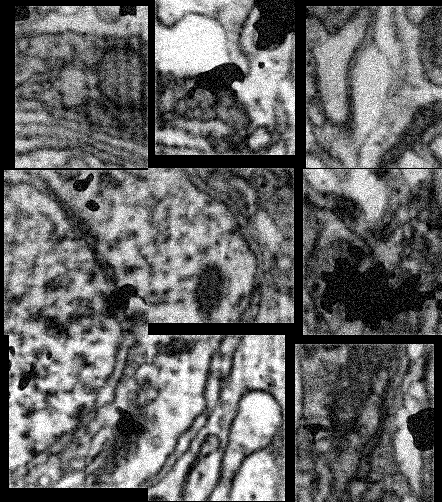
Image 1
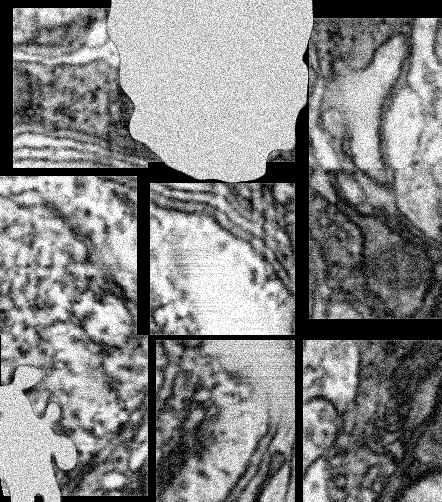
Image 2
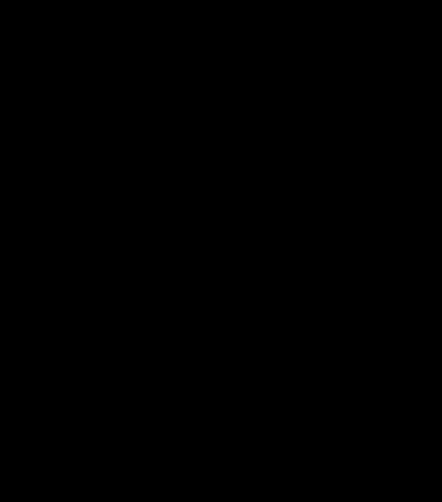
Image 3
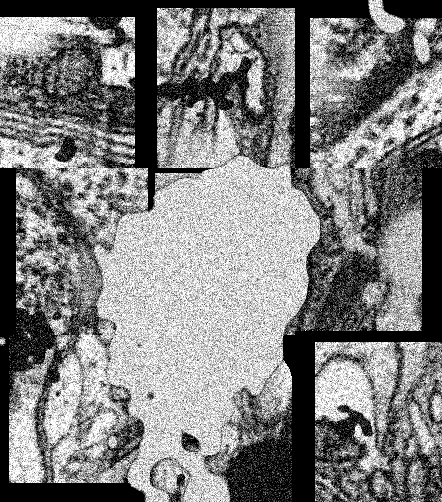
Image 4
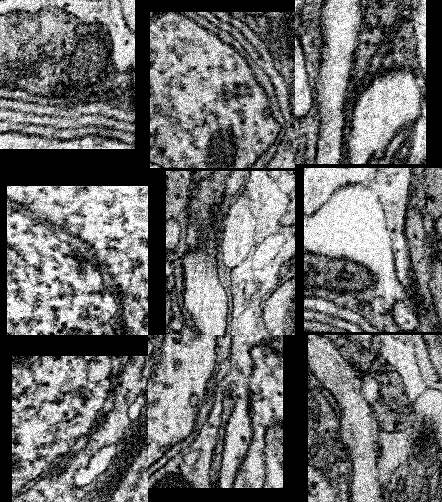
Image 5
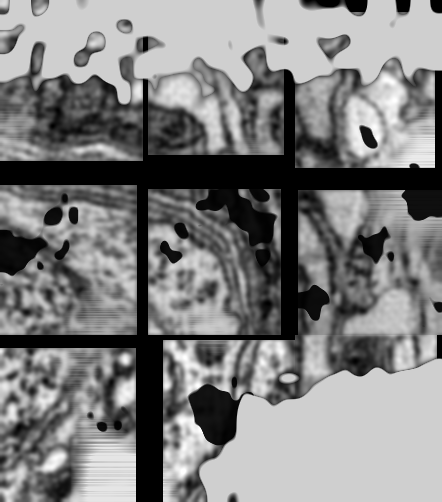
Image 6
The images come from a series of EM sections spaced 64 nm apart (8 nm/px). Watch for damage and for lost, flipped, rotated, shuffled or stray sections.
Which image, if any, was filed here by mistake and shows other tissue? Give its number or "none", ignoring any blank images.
none

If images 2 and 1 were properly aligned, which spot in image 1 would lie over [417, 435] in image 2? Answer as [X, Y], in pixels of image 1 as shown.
[368, 451]

